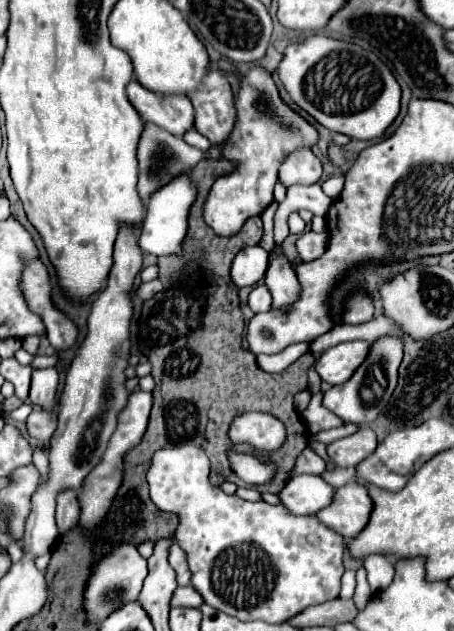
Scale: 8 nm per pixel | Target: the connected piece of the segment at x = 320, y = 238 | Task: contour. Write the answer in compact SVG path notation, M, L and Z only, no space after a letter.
M305 231L303 235L299 235L299 239L297 239L297 251L299 251L301 259L315 259L321 253L325 253L327 239L329 239L327 233Z

